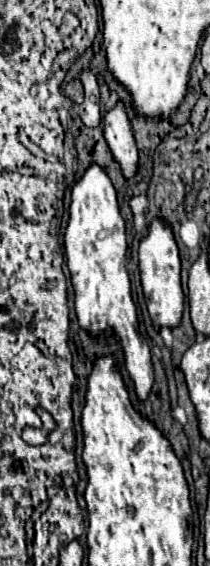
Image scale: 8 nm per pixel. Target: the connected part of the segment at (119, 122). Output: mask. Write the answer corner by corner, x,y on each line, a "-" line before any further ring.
118,101
110,111
106,111
102,127
104,127
104,137
112,149
112,155
124,171
124,177
132,177
136,173
138,151
124,101

